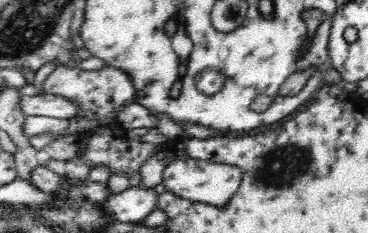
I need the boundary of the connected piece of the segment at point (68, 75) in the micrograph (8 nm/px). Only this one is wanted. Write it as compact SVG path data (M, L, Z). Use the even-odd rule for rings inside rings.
M58 66L44 81L43 92L59 94L65 98L79 102L85 118L105 118L111 116L113 110L132 99L136 93L133 78L123 69L106 66L99 71L83 71L81 68Z

